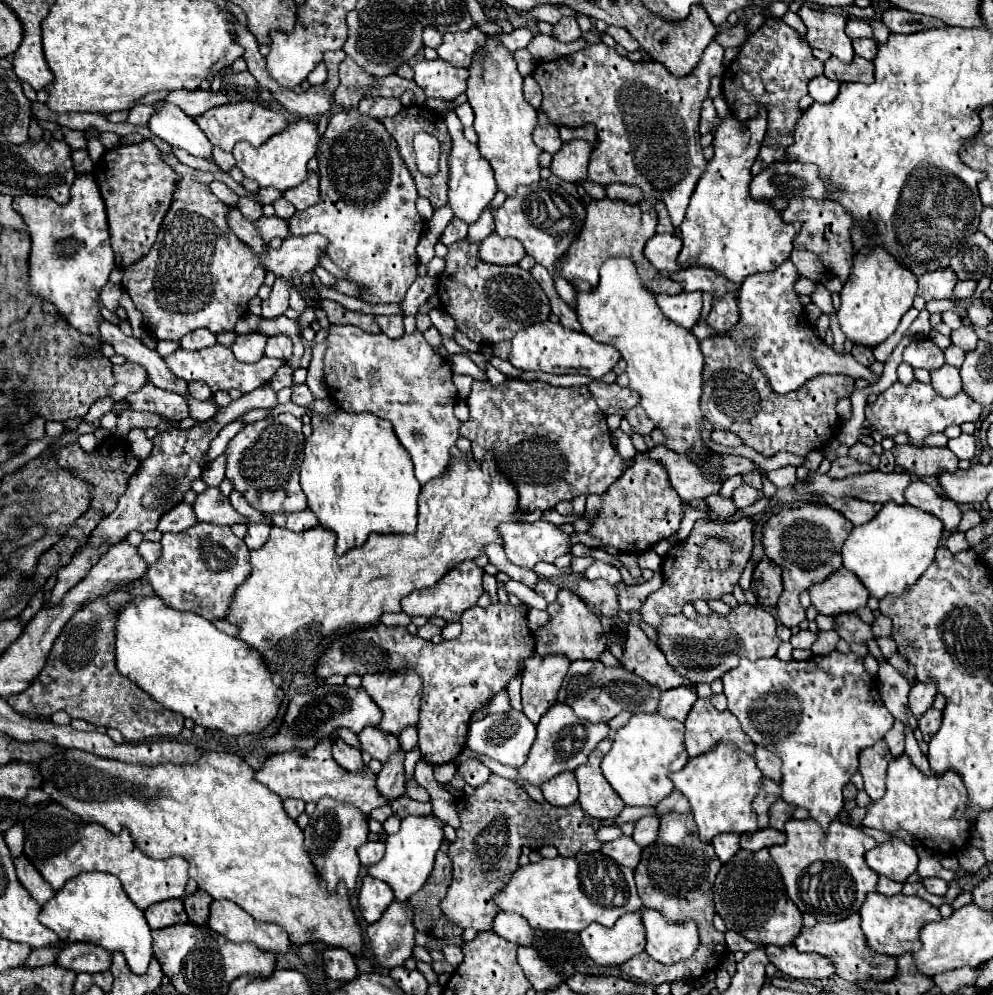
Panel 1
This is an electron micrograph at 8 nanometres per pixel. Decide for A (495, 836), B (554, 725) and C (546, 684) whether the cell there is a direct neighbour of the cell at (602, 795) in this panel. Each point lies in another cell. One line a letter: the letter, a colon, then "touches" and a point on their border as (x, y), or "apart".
A: touches (586, 812)
B: touches (589, 754)
C: apart

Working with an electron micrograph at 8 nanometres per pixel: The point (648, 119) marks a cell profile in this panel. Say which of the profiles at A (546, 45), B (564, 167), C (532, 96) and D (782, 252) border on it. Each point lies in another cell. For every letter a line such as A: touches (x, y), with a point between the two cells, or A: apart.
A: touches (563, 56)
B: touches (588, 164)
C: touches (539, 88)
D: touches (691, 195)

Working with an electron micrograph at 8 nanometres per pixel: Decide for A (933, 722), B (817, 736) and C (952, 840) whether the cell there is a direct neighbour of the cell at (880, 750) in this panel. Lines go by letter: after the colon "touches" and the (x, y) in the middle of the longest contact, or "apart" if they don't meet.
A: apart
B: touches (862, 750)
C: touches (885, 782)

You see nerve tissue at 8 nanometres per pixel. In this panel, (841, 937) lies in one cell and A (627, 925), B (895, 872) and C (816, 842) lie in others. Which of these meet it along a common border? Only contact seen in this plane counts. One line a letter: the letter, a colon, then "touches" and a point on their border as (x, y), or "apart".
A: apart
B: apart
C: touches (837, 920)

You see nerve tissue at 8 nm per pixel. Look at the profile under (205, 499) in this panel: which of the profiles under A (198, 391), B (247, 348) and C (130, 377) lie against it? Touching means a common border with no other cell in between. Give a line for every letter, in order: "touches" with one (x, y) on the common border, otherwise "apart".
A: apart
B: apart
C: apart

